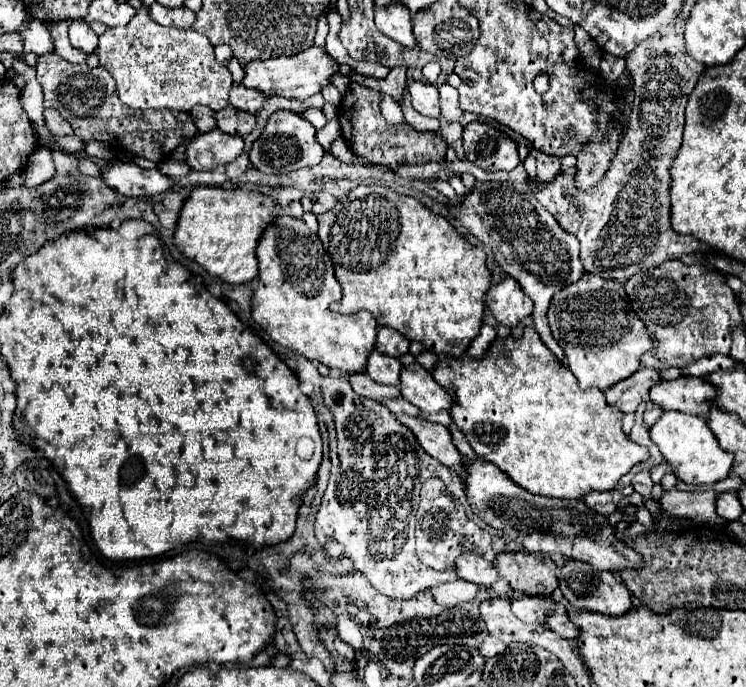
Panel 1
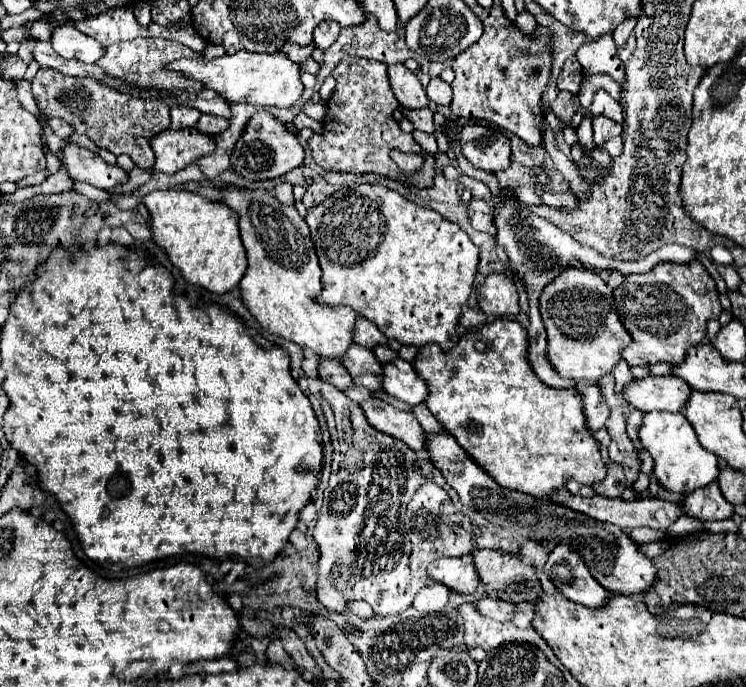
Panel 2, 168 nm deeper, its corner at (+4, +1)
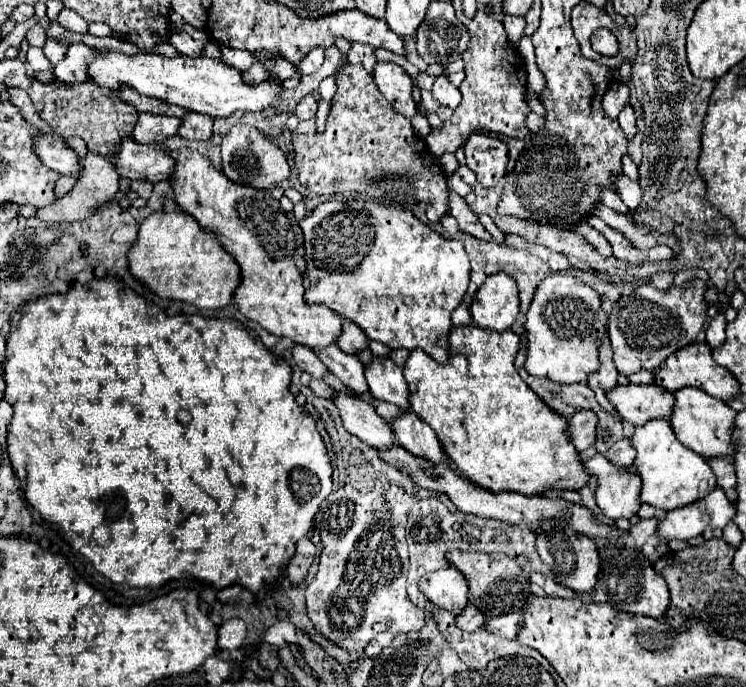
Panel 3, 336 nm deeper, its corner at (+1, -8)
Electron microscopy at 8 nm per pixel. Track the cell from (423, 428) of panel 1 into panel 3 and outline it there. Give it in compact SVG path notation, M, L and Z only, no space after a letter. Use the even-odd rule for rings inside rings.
M334 391L334 405L340 411L344 429L376 449L390 449L394 443L394 433L390 425L374 411L374 407L358 397L352 397L344 391Z

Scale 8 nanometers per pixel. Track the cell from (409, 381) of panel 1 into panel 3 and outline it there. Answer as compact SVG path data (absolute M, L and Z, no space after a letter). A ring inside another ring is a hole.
M374 357L372 363L366 365L364 373L368 389L376 399L408 409L408 385L404 381L402 367L388 357Z

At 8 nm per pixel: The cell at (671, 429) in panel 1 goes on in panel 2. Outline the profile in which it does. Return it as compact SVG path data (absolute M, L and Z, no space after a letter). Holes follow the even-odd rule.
M649 412L643 418L639 440L655 460L653 476L671 492L693 492L695 488L703 488L715 482L719 476L719 458L699 444L695 430L681 412Z

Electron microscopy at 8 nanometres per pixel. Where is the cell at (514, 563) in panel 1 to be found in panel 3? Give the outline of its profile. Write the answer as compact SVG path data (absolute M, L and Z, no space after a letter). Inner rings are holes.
M448 551L446 559L454 565L468 581L468 603L478 607L482 613L494 617L510 611L520 611L528 601L528 577L522 573L518 563L504 553L480 553L480 551Z

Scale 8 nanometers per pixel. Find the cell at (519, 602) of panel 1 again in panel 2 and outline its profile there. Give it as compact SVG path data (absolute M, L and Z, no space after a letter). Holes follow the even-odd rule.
M483 598L475 604L477 604L479 612L483 612L485 616L495 618L495 620L509 620L511 616L515 616L515 608L519 606L513 602L505 602L501 598Z

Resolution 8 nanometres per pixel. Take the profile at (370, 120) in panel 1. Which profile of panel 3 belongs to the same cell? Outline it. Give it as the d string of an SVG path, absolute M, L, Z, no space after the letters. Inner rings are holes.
M346 63L344 71L336 77L336 87L338 89L336 95L332 97L330 115L326 119L326 131L316 133L314 119L300 121L300 125L292 131L292 145L294 145L292 159L294 159L294 167L298 169L300 185L322 195L352 191L376 199L388 199L398 205L424 203L428 219L432 223L440 223L440 219L450 213L446 175L442 167L434 161L424 139L418 139L410 119L398 115L392 109L390 101L386 101L386 97L378 91L374 77L368 71L364 71L360 65Z

